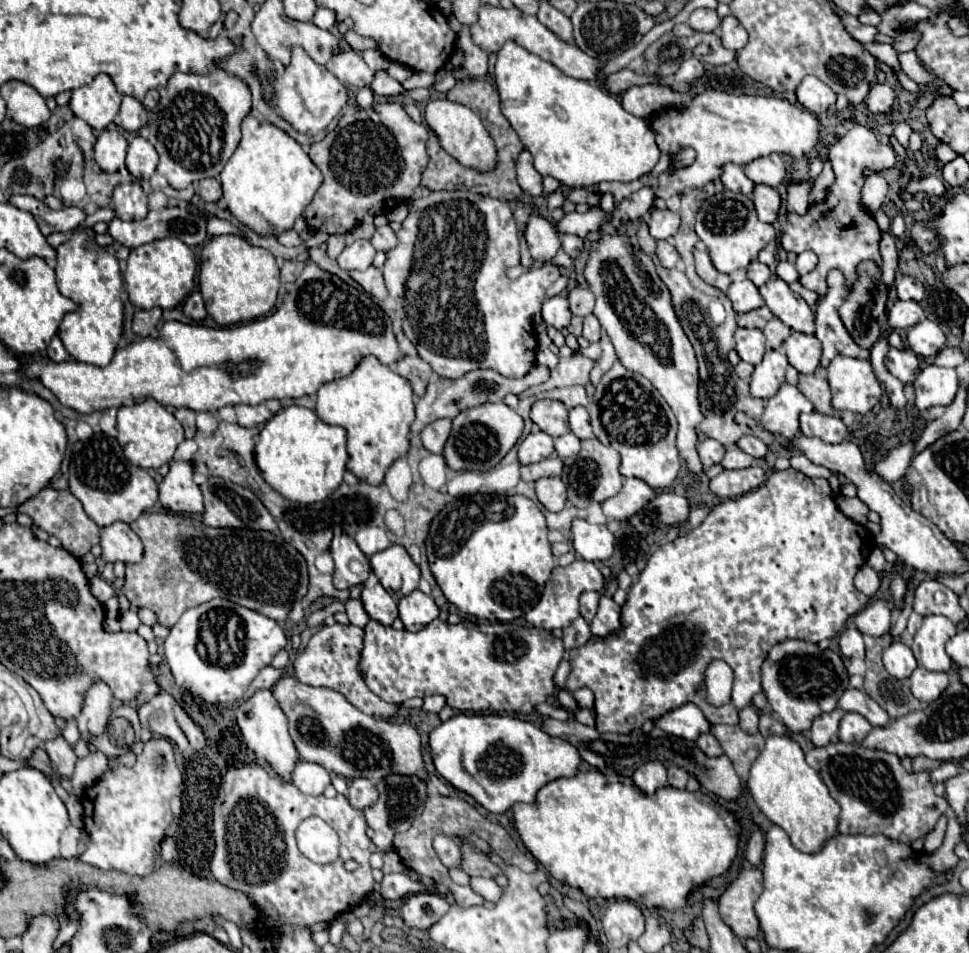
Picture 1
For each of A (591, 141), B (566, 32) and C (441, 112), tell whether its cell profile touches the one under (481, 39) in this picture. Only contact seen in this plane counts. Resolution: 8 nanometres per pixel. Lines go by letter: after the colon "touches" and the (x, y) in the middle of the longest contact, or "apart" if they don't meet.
A: touches (546, 61)
B: touches (552, 31)
C: apart

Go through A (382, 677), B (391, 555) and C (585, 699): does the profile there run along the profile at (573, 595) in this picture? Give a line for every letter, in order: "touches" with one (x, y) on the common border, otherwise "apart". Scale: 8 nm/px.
A: touches (531, 626)
B: apart
C: apart

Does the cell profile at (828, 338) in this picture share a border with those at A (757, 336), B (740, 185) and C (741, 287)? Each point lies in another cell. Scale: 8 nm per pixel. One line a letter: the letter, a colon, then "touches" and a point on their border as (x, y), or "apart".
A: apart
B: apart
C: apart

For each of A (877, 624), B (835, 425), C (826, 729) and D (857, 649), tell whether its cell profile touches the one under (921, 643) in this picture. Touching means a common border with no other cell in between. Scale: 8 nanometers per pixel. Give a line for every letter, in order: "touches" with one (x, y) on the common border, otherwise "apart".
A: apart
B: apart
C: apart
D: apart

